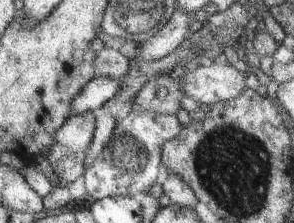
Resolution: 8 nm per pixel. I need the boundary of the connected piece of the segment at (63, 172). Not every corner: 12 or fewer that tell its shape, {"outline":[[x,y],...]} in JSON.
{"outline":[[92,111],[68,117],[48,161],[64,188],[84,173]]}

